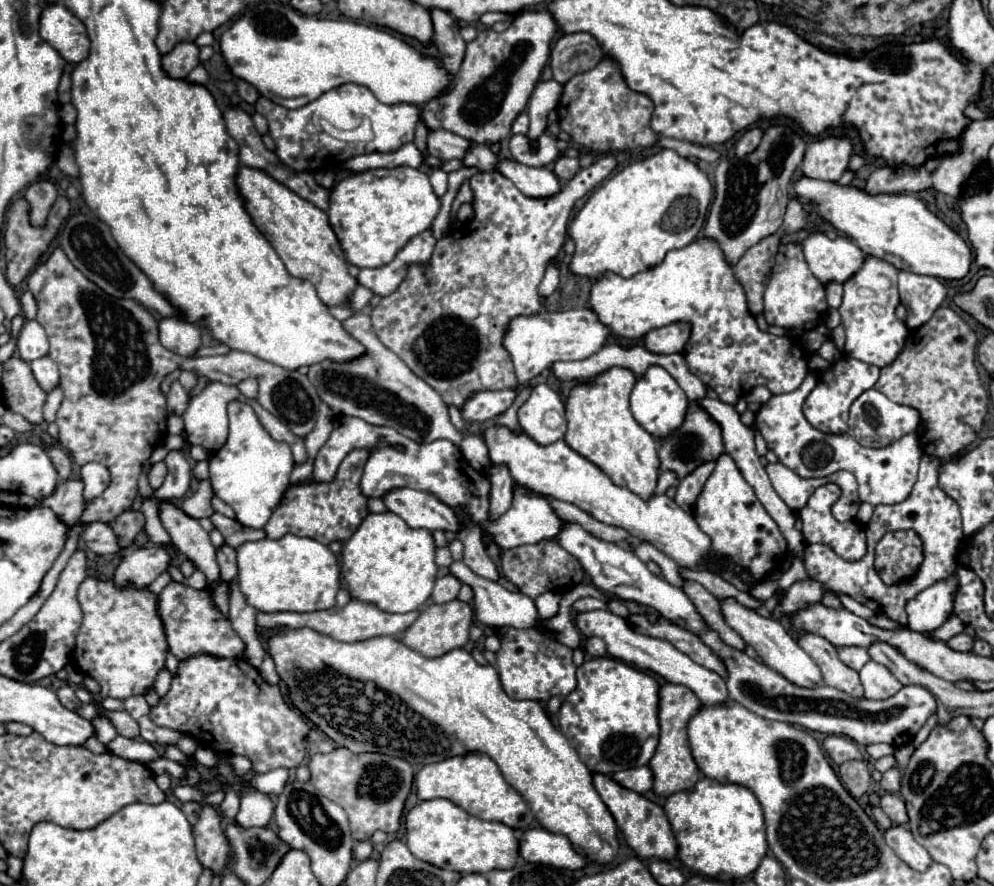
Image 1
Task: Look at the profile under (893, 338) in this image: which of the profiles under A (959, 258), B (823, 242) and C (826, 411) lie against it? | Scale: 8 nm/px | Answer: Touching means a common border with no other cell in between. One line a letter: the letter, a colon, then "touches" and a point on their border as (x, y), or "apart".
A: touches (883, 260)
B: touches (856, 270)
C: touches (862, 361)

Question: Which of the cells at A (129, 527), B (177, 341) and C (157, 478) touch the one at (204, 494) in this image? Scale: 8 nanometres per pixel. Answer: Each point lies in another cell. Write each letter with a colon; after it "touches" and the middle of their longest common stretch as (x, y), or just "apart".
A: apart
B: apart
C: apart

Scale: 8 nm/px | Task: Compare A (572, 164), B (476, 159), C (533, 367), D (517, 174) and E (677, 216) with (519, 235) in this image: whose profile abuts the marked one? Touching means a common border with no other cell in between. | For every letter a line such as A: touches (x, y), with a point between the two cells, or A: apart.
A: touches (575, 174)
B: touches (486, 171)
C: touches (507, 349)
D: touches (523, 192)
E: touches (599, 183)

